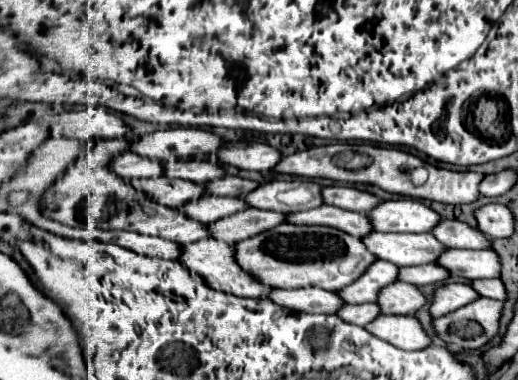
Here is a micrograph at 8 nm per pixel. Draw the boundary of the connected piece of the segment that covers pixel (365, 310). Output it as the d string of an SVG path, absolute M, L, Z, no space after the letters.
M362 303L362 305L346 305L342 307L342 311L338 311L338 317L342 317L348 323L354 325L366 325L372 323L378 315L380 315L380 307L376 303Z

